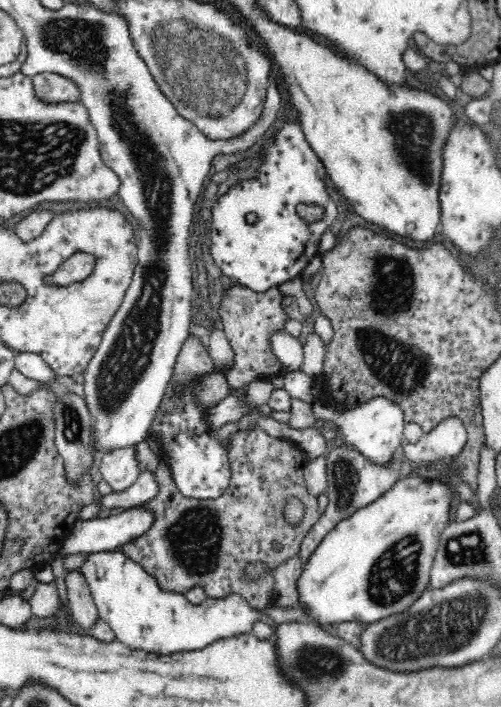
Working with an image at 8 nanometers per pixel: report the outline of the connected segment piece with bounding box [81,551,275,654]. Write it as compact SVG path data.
M122 551L91 553L81 568L89 582L98 616L111 626L117 641L132 650L189 653L222 638L251 633L252 620L259 617L273 628L275 626L274 621L266 615L259 616L256 609L234 593L224 598L207 596L200 604L192 604L185 593L160 586L156 577Z

